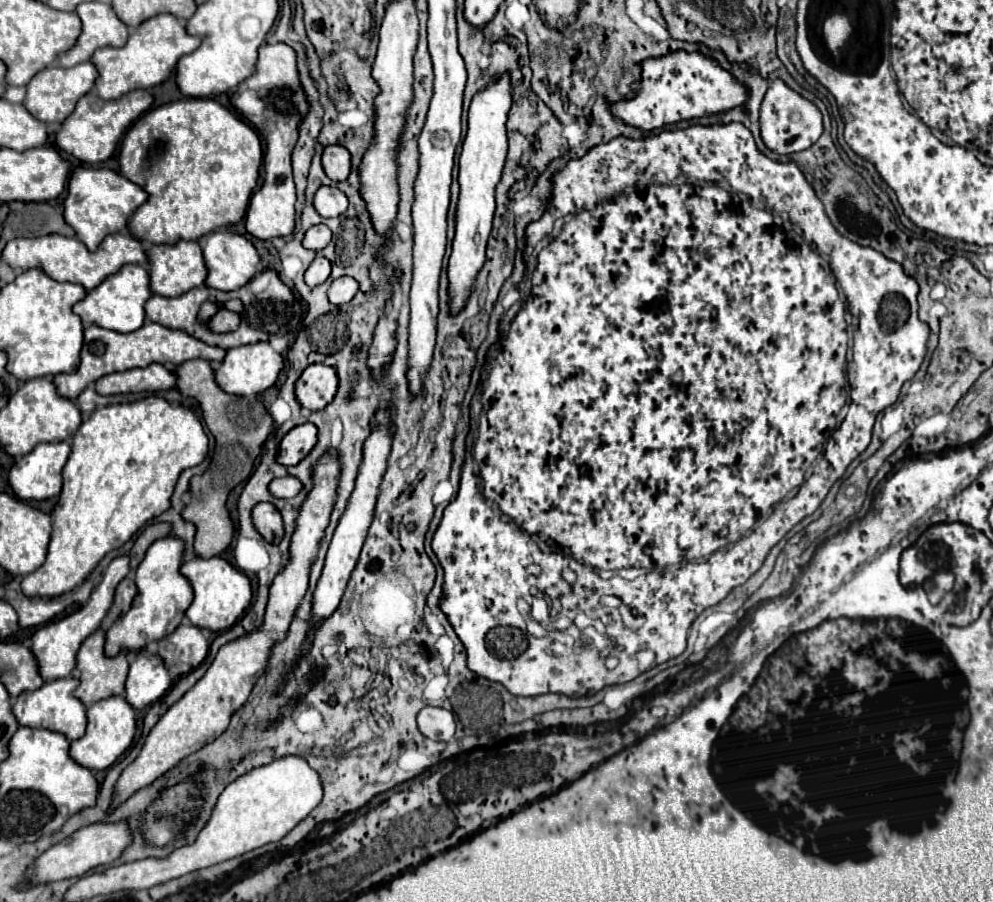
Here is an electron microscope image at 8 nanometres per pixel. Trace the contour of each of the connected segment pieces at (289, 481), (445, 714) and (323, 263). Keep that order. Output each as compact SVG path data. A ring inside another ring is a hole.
M280 477L280 479L274 479L272 483L270 483L270 493L274 495L274 497L284 497L284 499L288 499L288 497L296 497L300 491L302 491L302 481L298 481L298 477Z
M424 707L418 713L418 729L434 741L450 741L456 731L454 715L440 707Z
M316 257L306 271L306 283L310 287L316 287L330 277L330 271L332 271L332 263L326 257Z

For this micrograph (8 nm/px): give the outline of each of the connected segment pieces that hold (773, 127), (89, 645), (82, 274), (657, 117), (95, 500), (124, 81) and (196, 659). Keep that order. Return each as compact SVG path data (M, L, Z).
M776 79L770 83L760 107L760 133L764 145L778 155L804 151L822 135L822 113L814 103L794 93L790 87L784 85L784 81Z
M98 627L96 633L92 633L80 647L78 657L76 657L76 669L80 671L80 685L74 691L74 695L86 703L92 705L96 701L102 701L106 697L112 695L122 695L124 693L124 683L126 683L126 675L128 675L128 659L126 659L126 651L120 651L116 657L108 657L104 653L104 627Z
M130 233L108 235L94 253L90 253L82 241L64 237L64 235L46 235L46 237L36 237L36 239L12 239L12 241L8 241L2 257L14 269L20 267L22 271L26 271L26 269L38 267L54 281L78 283L78 285L86 287L86 291L94 289L94 285L98 285L98 281L102 281L102 277L110 277L110 273L118 273L118 269L122 269L122 265L148 267L148 255L146 255L142 241L132 237Z
M676 51L658 59L646 59L642 63L642 81L638 97L614 103L612 113L632 127L652 131L668 123L728 111L732 107L742 105L746 97L746 87L734 81L732 75L724 71L716 61L706 59L700 53Z
M150 395L140 401L106 405L96 409L76 431L72 453L64 465L64 487L54 507L54 531L46 561L40 569L26 575L22 591L28 597L54 597L72 591L82 583L98 561L112 549L122 547L144 523L152 521L170 507L170 497L182 469L196 467L208 453L208 437L198 415L184 405L170 405L160 395Z
M160 13L138 25L124 47L102 47L92 55L92 63L98 69L96 93L102 99L122 97L134 89L150 89L170 77L178 59L192 53L202 43L202 37L188 35L186 27L172 13Z
M182 623L174 633L160 639L158 647L158 655L166 661L172 679L178 679L204 661L208 653L208 639L196 625Z

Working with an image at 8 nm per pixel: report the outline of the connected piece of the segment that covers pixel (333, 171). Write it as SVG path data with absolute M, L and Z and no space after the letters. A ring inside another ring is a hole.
M330 145L322 153L322 167L332 181L346 181L352 169L350 151L342 145Z

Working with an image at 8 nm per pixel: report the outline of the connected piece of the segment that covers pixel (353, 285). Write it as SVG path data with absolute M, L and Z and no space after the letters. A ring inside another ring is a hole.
M340 277L332 283L330 291L328 291L328 299L334 305L344 305L348 301L352 301L352 297L358 293L358 281L352 277Z

